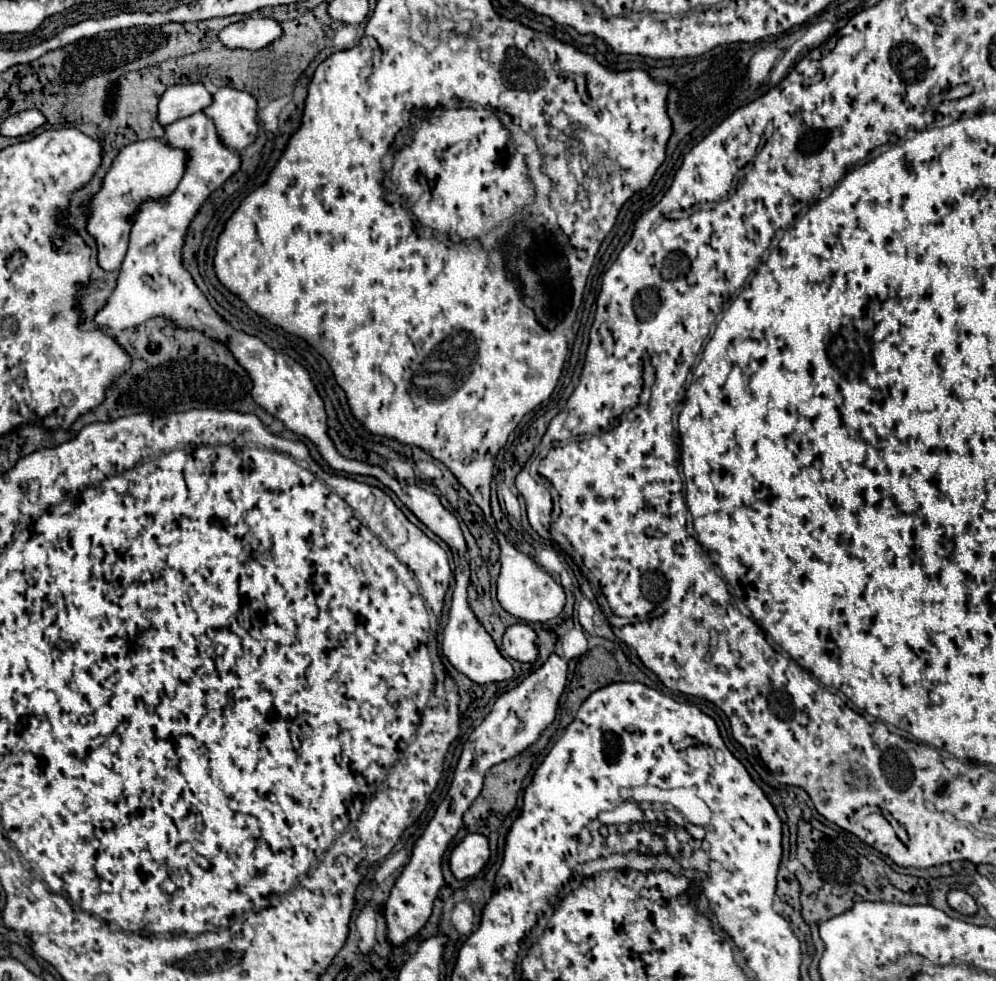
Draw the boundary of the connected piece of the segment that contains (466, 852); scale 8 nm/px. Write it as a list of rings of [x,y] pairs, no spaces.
[[[469,833],[449,855],[449,867],[455,879],[463,881],[477,875],[489,859],[489,841],[483,835]]]

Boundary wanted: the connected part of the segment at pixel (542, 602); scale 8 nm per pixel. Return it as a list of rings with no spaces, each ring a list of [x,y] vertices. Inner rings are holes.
[[[508,540],[499,541],[499,547],[501,573],[497,579],[497,599],[501,607],[513,617],[519,617],[521,621],[527,623],[531,621],[545,623],[549,619],[555,619],[565,605],[563,587],[547,571],[543,571],[531,557],[527,557],[525,553],[517,553]]]

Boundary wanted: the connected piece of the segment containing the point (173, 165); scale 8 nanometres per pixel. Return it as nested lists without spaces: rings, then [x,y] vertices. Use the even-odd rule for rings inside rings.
[[[163,139],[135,141],[125,145],[117,153],[101,183],[101,189],[93,195],[87,211],[87,233],[93,235],[93,239],[97,241],[97,261],[103,271],[119,269],[127,251],[131,215],[137,211],[141,201],[161,199],[173,193],[179,179],[183,177],[185,161],[187,155],[179,149],[171,149]]]

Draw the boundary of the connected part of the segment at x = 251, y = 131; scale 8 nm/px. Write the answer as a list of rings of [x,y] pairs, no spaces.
[[[221,87],[203,113],[215,123],[217,135],[225,147],[241,151],[255,141],[257,101],[253,95],[233,87]]]

